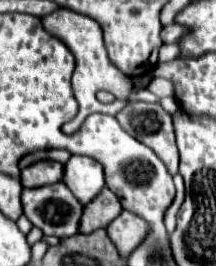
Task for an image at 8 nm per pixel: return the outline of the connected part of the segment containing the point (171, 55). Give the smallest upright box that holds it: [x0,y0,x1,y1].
[159,43,179,63]

